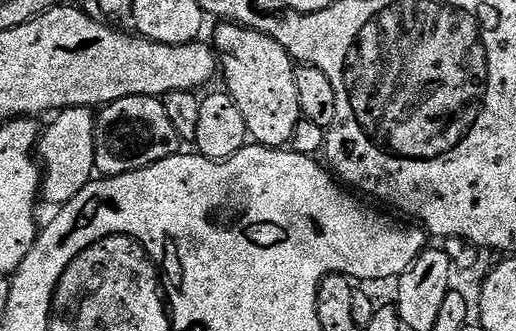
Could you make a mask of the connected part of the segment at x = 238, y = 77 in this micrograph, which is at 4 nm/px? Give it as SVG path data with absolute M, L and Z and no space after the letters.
M221 22L216 26L218 28L213 32L211 47L217 53L220 75L225 75L223 88L243 113L243 122L247 122L250 137L265 148L285 148L292 141L295 126L303 118L299 106L299 90L295 90L295 61L270 36L244 28L241 24Z

